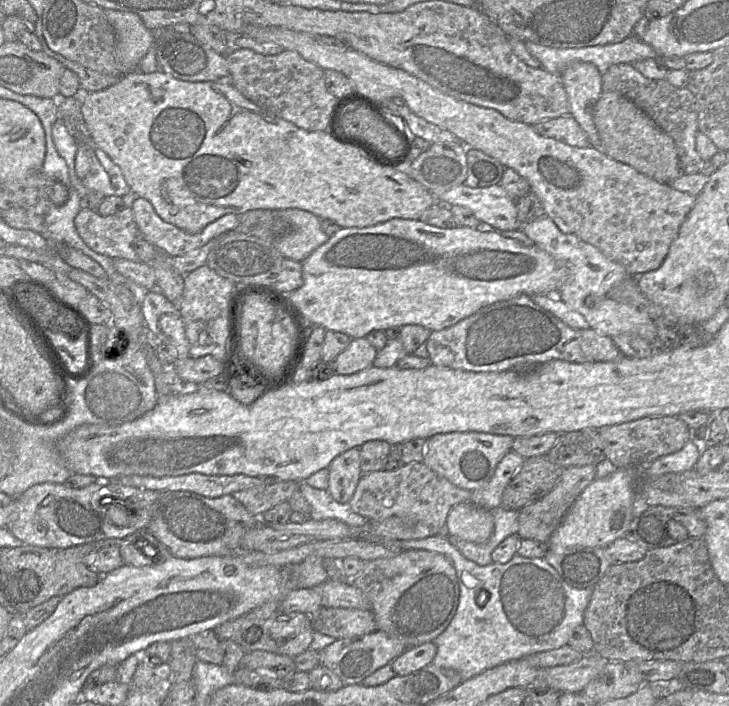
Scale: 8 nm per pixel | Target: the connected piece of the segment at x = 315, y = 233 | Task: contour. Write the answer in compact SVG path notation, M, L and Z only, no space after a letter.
M288 208L288 209L275 209L282 210L282 216L287 217L286 221L290 225L290 232L273 239L273 245L276 249L285 257L295 261L302 262L306 259L315 249L328 241L330 236L328 236L321 228L320 219L315 214L297 208Z

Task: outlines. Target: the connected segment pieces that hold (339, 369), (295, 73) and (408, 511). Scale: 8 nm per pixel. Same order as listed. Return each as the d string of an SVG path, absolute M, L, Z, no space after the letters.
M366 337L352 339L349 346L334 360L334 373L351 375L373 365L378 351Z
M240 48L231 54L225 54L225 59L233 77L232 85L257 106L307 131L324 131L327 128L336 97L326 88L322 68L291 50L284 50L277 55L262 55Z
M411 462L393 471L383 469L362 473L348 504L355 513L368 521L381 521L392 516L408 517L445 533L450 509L458 503L470 502L471 494L470 490L459 488L437 475L423 462Z

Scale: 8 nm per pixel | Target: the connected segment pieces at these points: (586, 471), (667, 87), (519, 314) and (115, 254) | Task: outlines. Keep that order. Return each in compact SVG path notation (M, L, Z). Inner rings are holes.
M593 465L566 468L556 486L546 495L529 503L519 510L518 535L521 539L533 539L547 542L559 526L575 500L596 479L596 468Z
M619 63L610 66L603 74L602 91L617 92L637 105L673 139L683 173L700 173L704 160L696 150L696 135L699 132L698 112L695 97L687 87L676 88L667 79L652 80L646 78L632 64Z
M527 294L487 305L448 328L431 331L426 341L426 348L430 364L475 373L496 373L512 370L515 367L540 366L552 360L572 363L610 362L624 356L613 343L612 338L590 328L576 329L566 325L552 313L537 305L533 297Z
M131 207L103 216L96 210L81 209L74 219L75 228L93 251L112 259L138 261L133 241L138 234Z

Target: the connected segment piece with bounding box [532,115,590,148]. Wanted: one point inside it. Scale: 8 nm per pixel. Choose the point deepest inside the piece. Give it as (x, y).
(566, 129)

